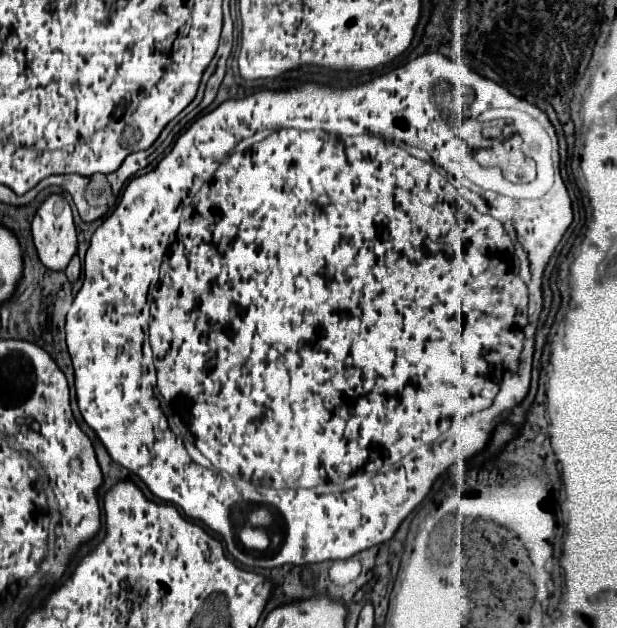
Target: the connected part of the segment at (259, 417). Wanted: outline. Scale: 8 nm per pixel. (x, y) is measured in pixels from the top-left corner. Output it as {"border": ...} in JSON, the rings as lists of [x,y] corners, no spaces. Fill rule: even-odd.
{"border":[[[427,52],[409,64],[359,86],[337,88],[329,84],[305,82],[289,90],[261,90],[247,98],[225,100],[215,110],[198,117],[191,128],[179,136],[173,150],[151,172],[137,176],[127,184],[119,206],[107,216],[91,238],[91,246],[85,256],[83,286],[71,304],[65,324],[67,348],[75,368],[77,404],[83,420],[95,430],[117,464],[137,474],[157,498],[181,506],[189,518],[201,520],[213,532],[221,534],[229,554],[249,568],[345,560],[371,546],[391,540],[401,522],[425,500],[435,480],[459,460],[469,460],[483,452],[497,424],[503,422],[507,412],[513,412],[513,408],[519,406],[529,392],[531,370],[517,370],[523,340],[527,348],[533,348],[539,314],[543,310],[543,272],[565,230],[573,222],[571,198],[567,194],[559,164],[557,134],[543,110],[513,96],[497,82],[473,72],[467,64],[453,62],[439,52]],[[494,124],[511,124],[523,140],[521,152],[531,156],[537,164],[537,178],[531,182],[511,182],[517,186],[519,196],[505,196],[485,190],[467,180],[461,172],[461,160],[465,156],[477,162],[471,156],[467,140],[475,136],[477,130],[481,130],[481,136],[485,138],[497,138],[501,134],[501,125]],[[501,222],[513,222],[517,240],[529,252],[531,272],[535,272],[535,284],[529,282],[529,292],[527,284],[519,276],[513,240]],[[145,328],[153,350],[153,374],[143,352]],[[169,420],[195,442],[205,458],[211,460],[215,472],[191,462],[183,440],[173,434]],[[299,488],[315,488],[319,492],[299,492]],[[241,501],[271,506],[283,516],[285,540],[279,552],[259,556],[253,556],[251,552],[247,554],[237,536],[233,536],[233,528],[225,512],[235,502]]]}

